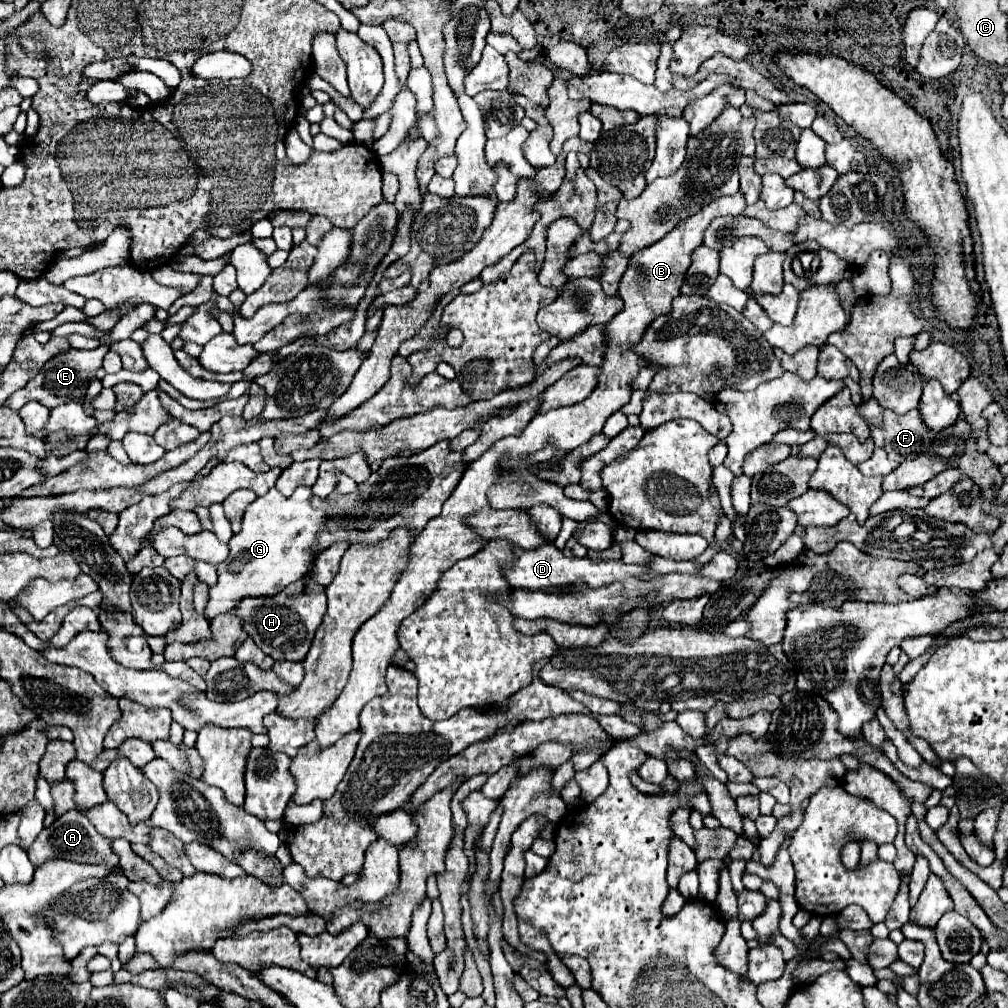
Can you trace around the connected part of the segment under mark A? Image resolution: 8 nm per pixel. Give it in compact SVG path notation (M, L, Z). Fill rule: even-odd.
M79 811L65 813L61 819L55 819L49 827L45 827L35 839L35 843L31 845L31 849L27 851L27 855L33 867L41 867L49 859L69 859L77 863L101 863L109 867L117 865L117 855L111 851L111 839L101 837L91 825L91 821Z

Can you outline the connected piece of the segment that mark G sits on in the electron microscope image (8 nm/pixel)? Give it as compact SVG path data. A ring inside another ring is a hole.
M299 485L291 497L283 497L275 487L267 495L257 497L243 515L241 531L229 541L229 557L217 567L219 581L209 589L211 597L205 617L213 619L231 611L243 597L275 595L301 579L319 555L319 527L325 527L329 519L327 507L315 509L311 505L309 485Z

